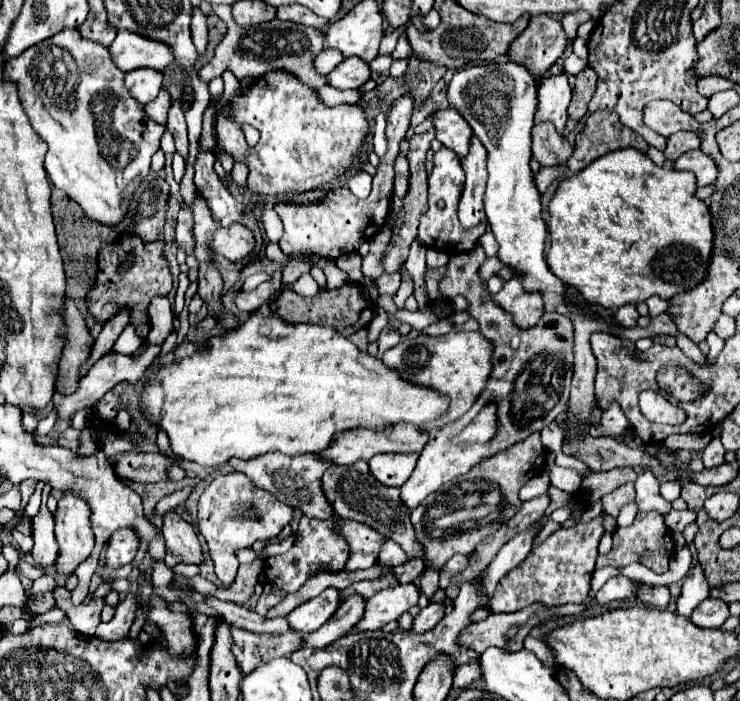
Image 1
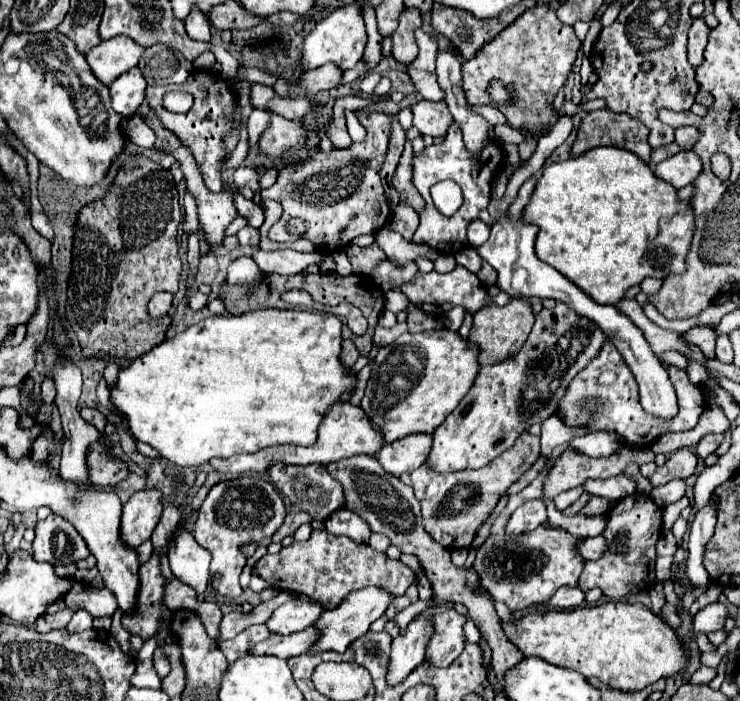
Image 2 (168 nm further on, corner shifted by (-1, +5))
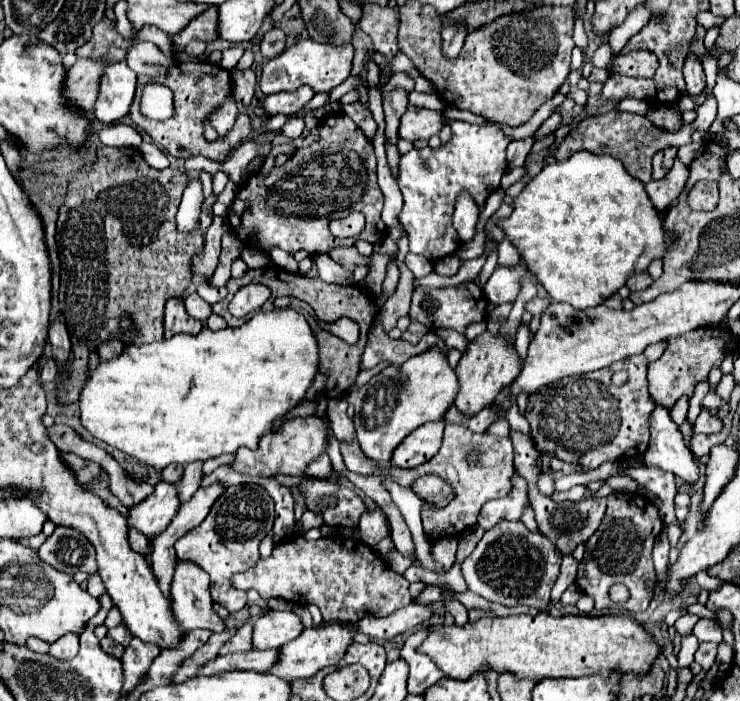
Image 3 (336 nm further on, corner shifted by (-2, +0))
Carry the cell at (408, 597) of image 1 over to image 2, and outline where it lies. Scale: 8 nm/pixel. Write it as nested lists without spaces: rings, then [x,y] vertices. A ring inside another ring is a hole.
[[[361,588],[361,590],[347,594],[345,600],[337,608],[321,612],[319,620],[313,624],[319,632],[319,638],[309,648],[309,654],[321,654],[327,650],[343,654],[351,642],[355,642],[359,636],[363,636],[369,630],[369,626],[385,614],[391,600],[393,600],[393,596],[387,596],[387,592],[379,592],[379,588]]]

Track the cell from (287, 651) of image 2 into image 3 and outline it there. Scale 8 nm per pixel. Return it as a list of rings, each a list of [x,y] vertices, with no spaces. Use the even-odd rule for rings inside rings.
[[[252,649],[248,653],[218,655],[202,667],[200,675],[216,675],[222,671],[268,671],[276,665],[276,653],[280,653],[280,649]]]

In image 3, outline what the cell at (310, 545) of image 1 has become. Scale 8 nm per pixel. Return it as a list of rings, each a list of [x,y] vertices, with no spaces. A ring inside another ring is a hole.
[[[292,537],[290,541],[276,545],[268,559],[260,559],[252,569],[236,575],[232,579],[232,585],[242,591],[256,589],[260,597],[264,599],[266,597],[284,597],[298,605],[314,603],[320,607],[324,621],[360,621],[364,615],[386,617],[412,601],[408,593],[406,577],[392,571],[386,565],[386,561],[372,551],[372,547],[364,545],[358,539],[338,539],[338,537],[318,539],[318,541],[306,541],[304,537]]]

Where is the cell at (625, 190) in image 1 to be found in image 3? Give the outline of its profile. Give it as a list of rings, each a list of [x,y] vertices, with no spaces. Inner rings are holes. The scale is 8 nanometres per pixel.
[[[588,151],[574,153],[568,161],[552,161],[552,163],[548,163],[548,165],[538,173],[538,177],[532,179],[532,181],[522,189],[522,193],[516,197],[512,215],[510,215],[508,219],[500,219],[498,225],[504,229],[504,233],[508,235],[508,239],[518,247],[520,257],[522,257],[524,263],[528,265],[530,273],[536,277],[536,281],[538,281],[540,285],[544,285],[544,289],[550,293],[550,297],[556,299],[556,301],[562,301],[562,303],[570,303],[570,305],[576,307],[576,309],[588,309],[588,307],[602,305],[608,297],[612,297],[620,287],[626,285],[626,281],[632,277],[632,271],[634,271],[634,273],[644,273],[654,259],[664,259],[664,255],[666,255],[668,249],[670,249],[670,243],[666,243],[664,217],[662,217],[662,213],[650,203],[644,185],[642,185],[640,181],[636,181],[636,179],[624,169],[624,163],[622,163],[622,161],[616,161],[616,157],[596,155],[596,153],[588,153]]]

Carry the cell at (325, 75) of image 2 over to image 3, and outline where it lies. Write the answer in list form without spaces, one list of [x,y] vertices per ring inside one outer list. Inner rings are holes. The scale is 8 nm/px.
[[[302,85],[300,89],[296,89],[296,93],[268,95],[264,101],[264,109],[268,115],[276,115],[276,113],[292,115],[292,113],[298,113],[300,109],[304,109],[314,95],[316,93],[312,93],[312,89],[308,89],[308,85]]]

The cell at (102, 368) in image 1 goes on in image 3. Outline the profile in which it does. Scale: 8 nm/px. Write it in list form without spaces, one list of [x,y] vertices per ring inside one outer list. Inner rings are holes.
[[[194,179],[184,189],[182,203],[180,203],[180,209],[178,209],[178,215],[176,215],[180,233],[192,233],[200,227],[200,205],[202,205],[202,201],[204,201],[204,195],[202,195],[200,181]]]

